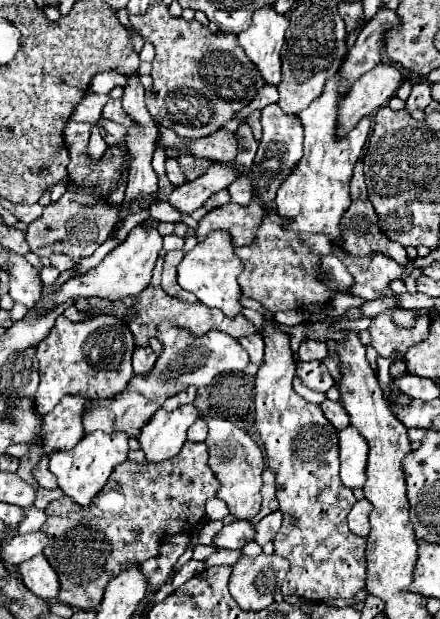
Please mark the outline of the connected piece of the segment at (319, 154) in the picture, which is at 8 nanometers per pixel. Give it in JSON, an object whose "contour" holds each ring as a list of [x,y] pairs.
{"contour":[[[334,74],[324,88],[324,94],[312,102],[306,110],[298,114],[302,126],[304,126],[304,156],[300,160],[300,166],[292,170],[292,174],[286,178],[284,186],[280,186],[276,194],[276,212],[282,218],[282,226],[286,230],[302,234],[324,234],[332,240],[332,244],[340,246],[342,232],[340,232],[340,220],[342,214],[350,208],[350,178],[354,172],[354,164],[362,154],[364,142],[368,138],[372,120],[362,118],[360,124],[346,136],[336,138],[336,110],[340,106],[340,96],[336,90],[338,74]]]}

